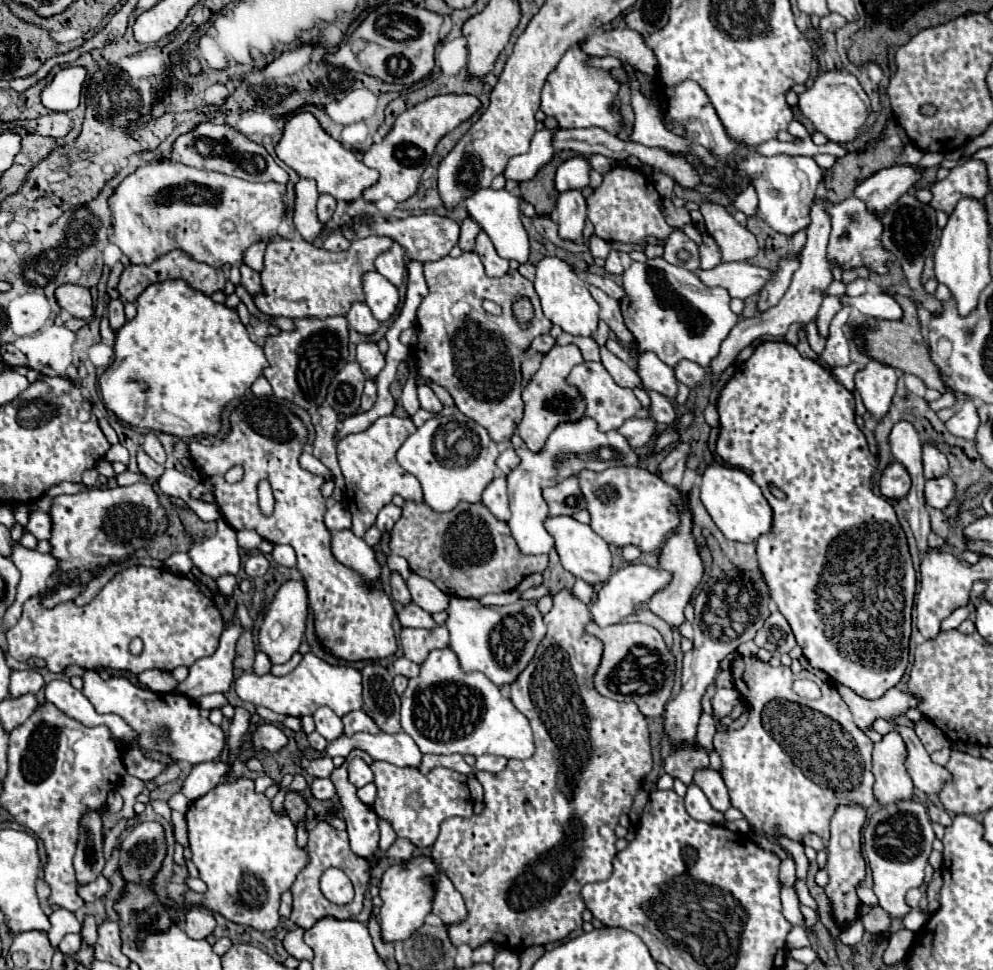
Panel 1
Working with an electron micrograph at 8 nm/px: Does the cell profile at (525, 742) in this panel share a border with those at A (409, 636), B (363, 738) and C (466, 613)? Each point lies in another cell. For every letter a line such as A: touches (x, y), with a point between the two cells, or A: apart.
A: touches (433, 649)
B: touches (414, 741)
C: touches (473, 671)

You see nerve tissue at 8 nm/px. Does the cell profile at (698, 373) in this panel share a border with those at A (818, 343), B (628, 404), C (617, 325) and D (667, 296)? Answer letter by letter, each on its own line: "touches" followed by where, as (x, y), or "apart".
A: apart
B: apart
C: apart
D: touches (690, 361)

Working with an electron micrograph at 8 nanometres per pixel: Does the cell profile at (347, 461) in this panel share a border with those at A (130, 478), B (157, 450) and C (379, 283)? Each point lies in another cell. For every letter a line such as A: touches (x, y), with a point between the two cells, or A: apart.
A: apart
B: apart
C: apart

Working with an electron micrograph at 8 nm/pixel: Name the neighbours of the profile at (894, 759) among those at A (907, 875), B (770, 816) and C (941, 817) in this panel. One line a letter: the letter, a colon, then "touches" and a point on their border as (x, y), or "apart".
A: touches (895, 801)
B: touches (872, 775)
C: apart

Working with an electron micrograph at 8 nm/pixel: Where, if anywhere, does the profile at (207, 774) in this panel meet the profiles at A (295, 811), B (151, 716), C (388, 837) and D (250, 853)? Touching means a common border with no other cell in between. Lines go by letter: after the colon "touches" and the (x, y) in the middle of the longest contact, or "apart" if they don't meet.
A: apart
B: touches (204, 762)
C: apart
D: touches (207, 791)

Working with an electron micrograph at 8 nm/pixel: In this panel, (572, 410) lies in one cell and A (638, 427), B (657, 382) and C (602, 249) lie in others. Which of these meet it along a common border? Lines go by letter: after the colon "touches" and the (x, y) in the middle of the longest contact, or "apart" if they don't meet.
A: apart
B: apart
C: apart

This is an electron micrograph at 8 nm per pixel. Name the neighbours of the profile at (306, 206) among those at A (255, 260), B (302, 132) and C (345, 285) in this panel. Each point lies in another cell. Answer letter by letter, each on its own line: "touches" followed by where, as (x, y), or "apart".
A: apart
B: touches (313, 180)
C: touches (303, 238)

